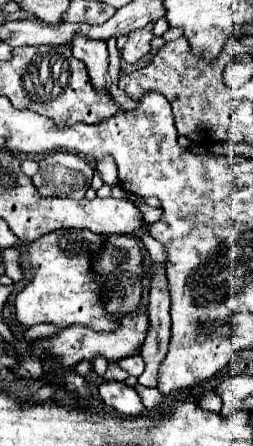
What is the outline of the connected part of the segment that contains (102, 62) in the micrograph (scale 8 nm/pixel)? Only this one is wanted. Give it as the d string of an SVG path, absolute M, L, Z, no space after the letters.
M77 36L71 42L71 48L73 48L73 56L85 62L93 88L99 92L109 92L111 80L109 80L107 44L101 40L87 40L83 36Z

